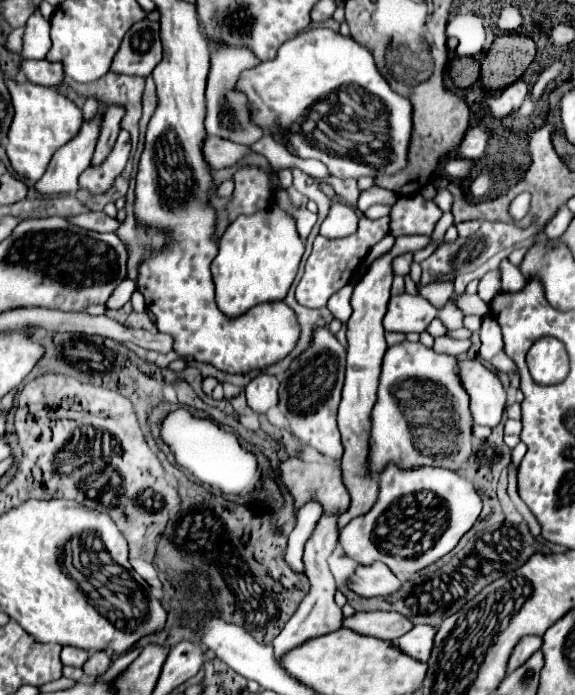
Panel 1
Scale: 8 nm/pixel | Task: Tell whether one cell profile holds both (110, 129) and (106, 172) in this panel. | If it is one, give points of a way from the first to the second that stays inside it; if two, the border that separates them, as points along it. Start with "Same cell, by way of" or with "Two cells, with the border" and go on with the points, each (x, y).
Two cells, with the border (91, 165), (101, 164), (101, 161), (105, 160), (105, 157), (108, 156), (108, 154), (112, 151), (113, 145), (116, 143), (119, 133), (123, 130)

